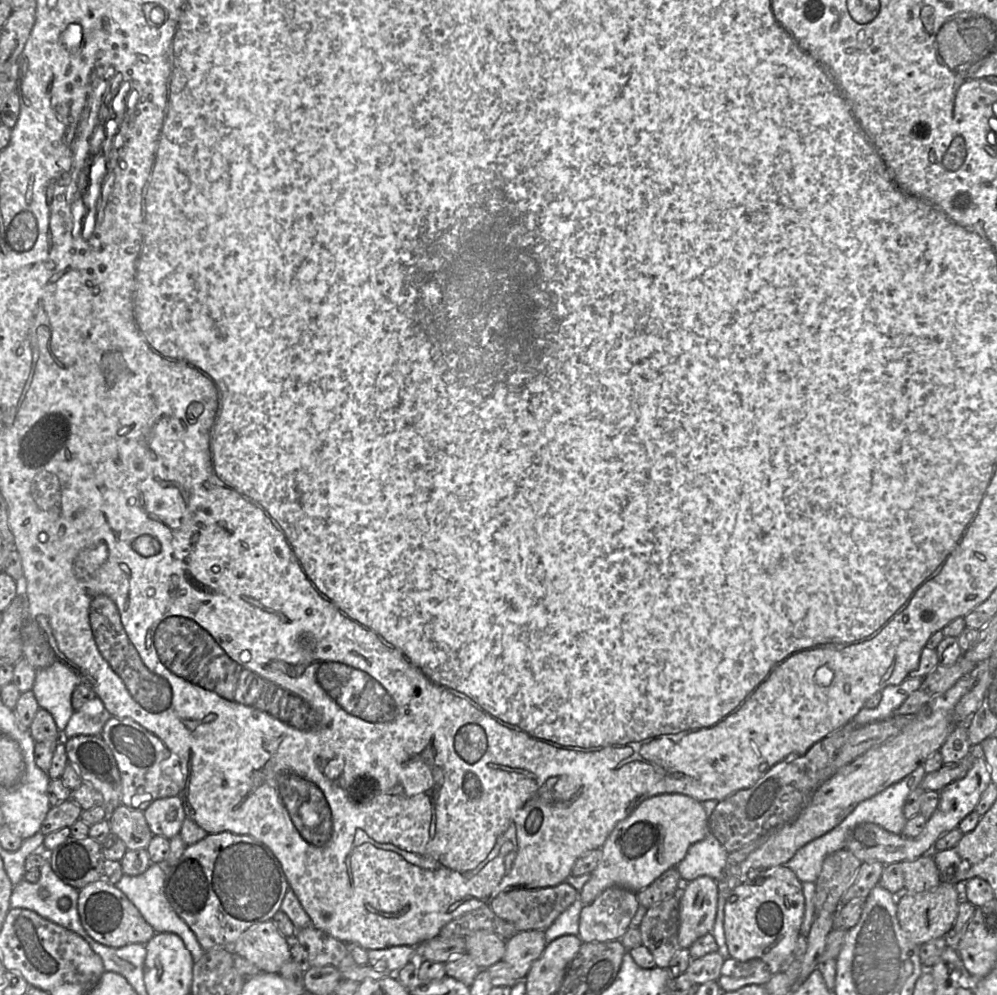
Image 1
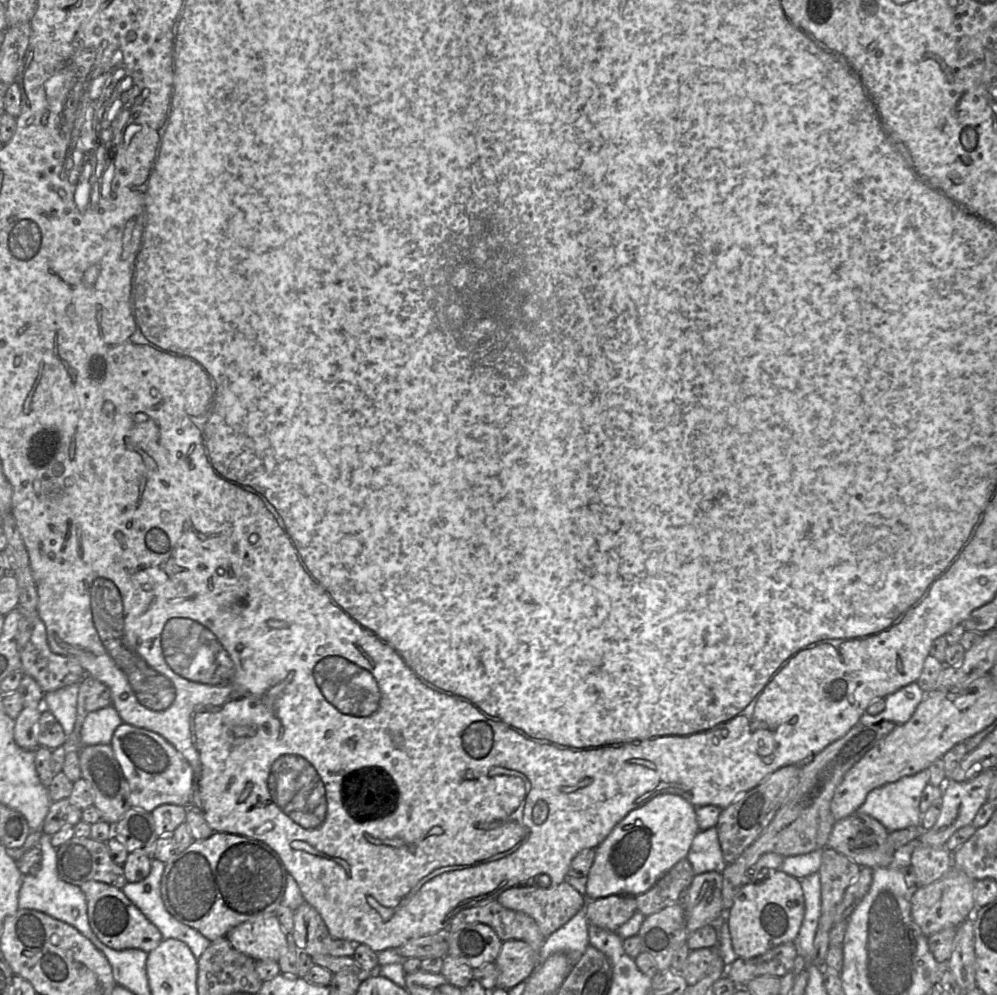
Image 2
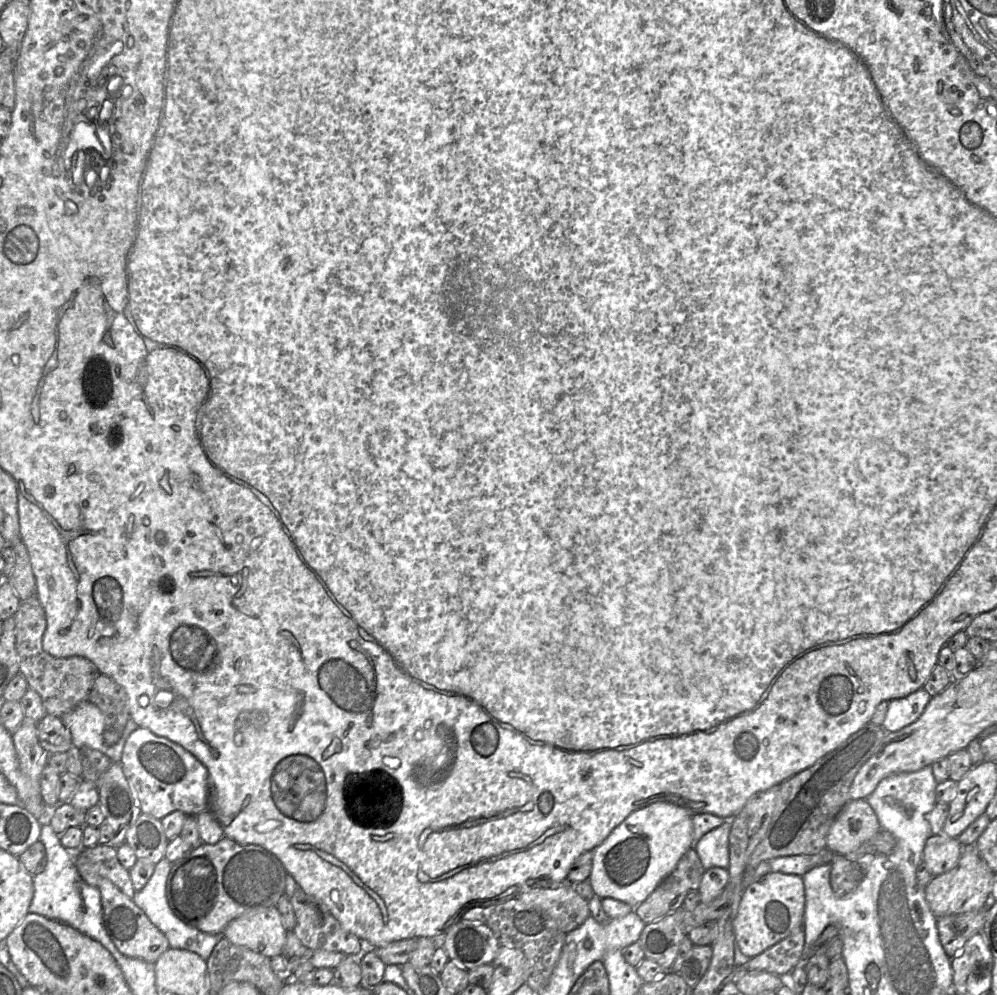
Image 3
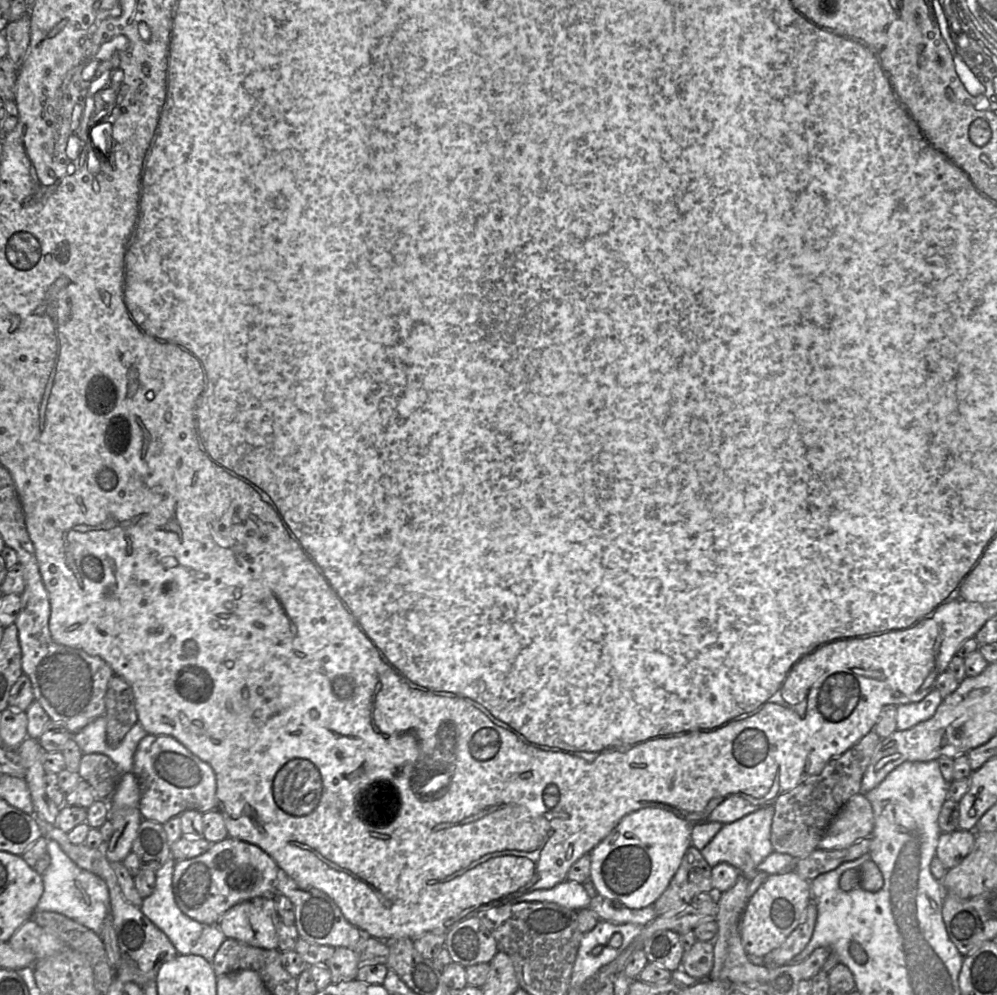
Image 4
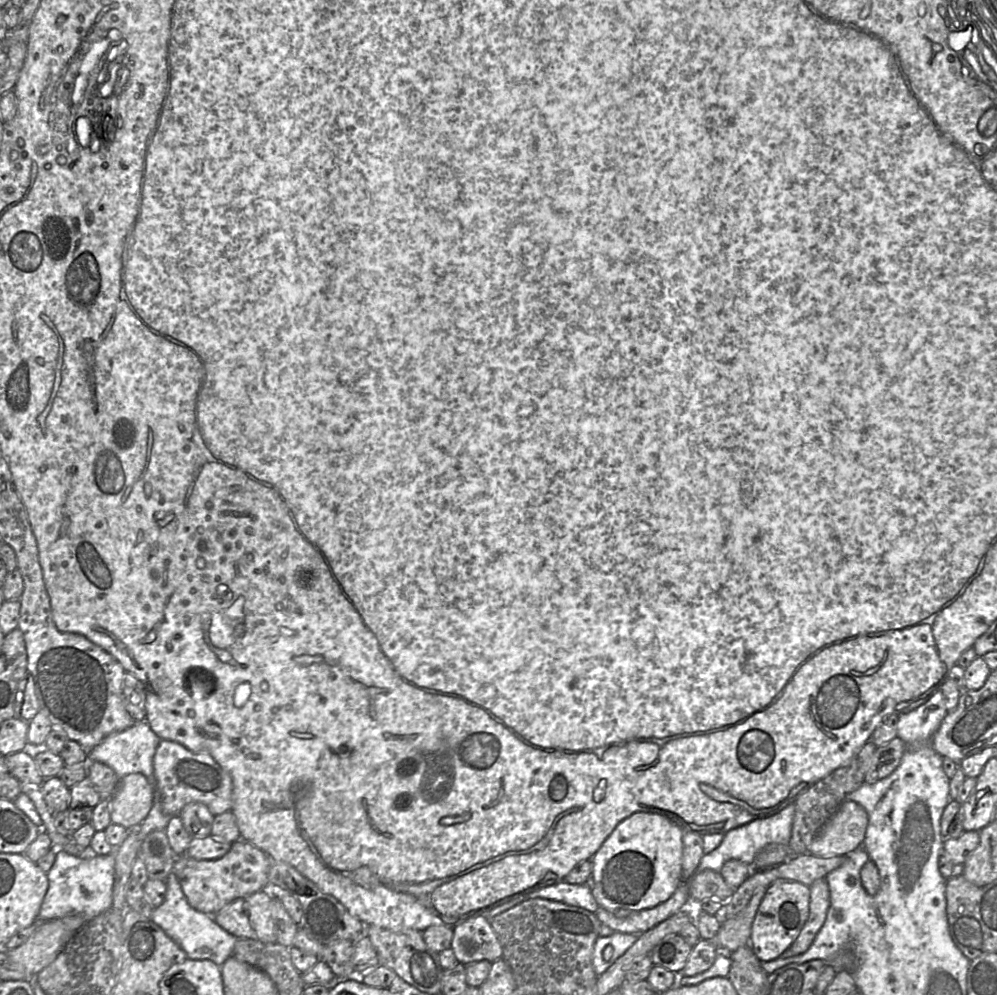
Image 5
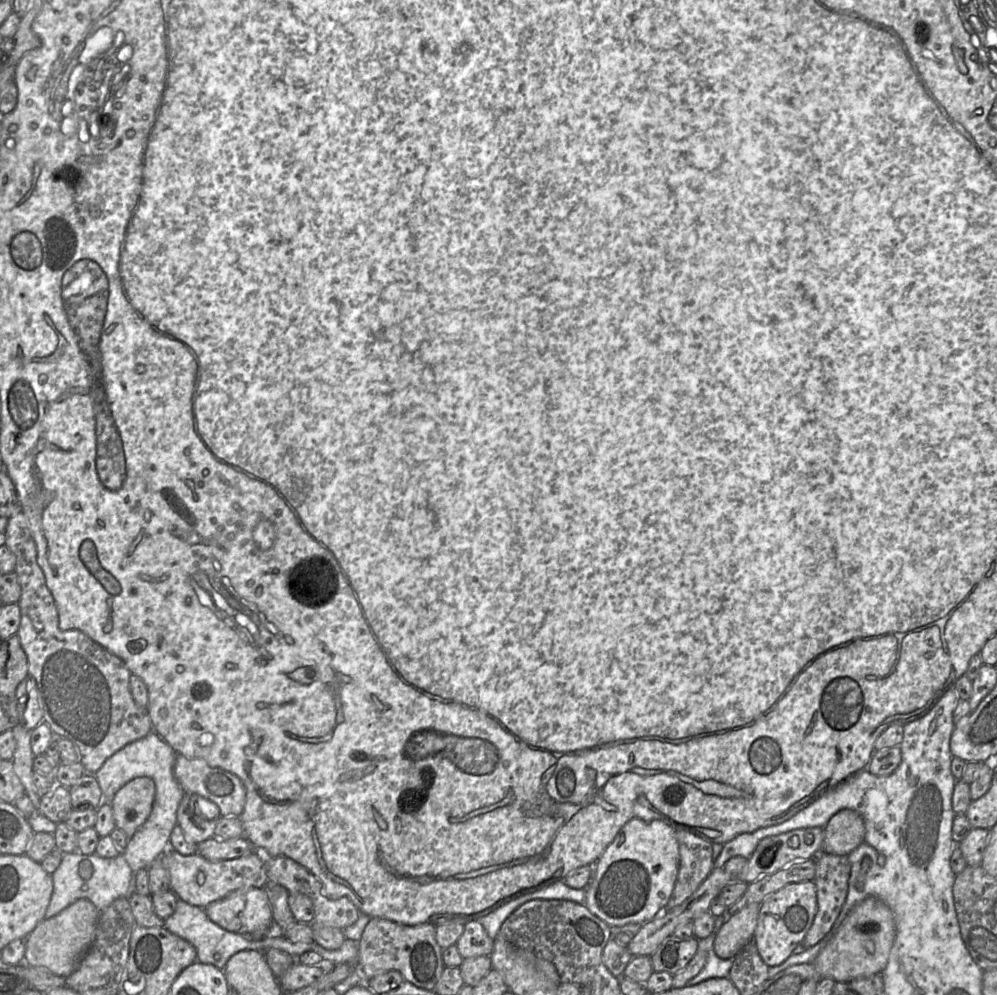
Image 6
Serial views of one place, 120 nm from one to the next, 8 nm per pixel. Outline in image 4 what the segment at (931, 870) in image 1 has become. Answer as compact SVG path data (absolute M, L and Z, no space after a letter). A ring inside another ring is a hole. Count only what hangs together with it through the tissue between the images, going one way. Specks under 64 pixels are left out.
M956 830L941 833L935 857L942 862L946 869L950 869L958 865L971 852L975 839L975 831Z

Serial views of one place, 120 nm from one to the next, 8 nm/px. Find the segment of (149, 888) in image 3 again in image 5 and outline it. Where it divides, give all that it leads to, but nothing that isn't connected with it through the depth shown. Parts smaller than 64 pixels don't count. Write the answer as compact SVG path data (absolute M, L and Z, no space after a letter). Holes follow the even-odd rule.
M173 872L169 874L165 882L167 885L165 900L159 907L154 908L151 921L161 927L186 952L189 959L207 959L221 967L232 955L238 938L220 927L212 916L190 906Z

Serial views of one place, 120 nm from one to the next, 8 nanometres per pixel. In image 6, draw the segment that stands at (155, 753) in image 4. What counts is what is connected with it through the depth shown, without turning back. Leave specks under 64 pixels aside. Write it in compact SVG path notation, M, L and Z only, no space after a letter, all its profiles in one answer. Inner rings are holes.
M176 754L173 774L185 793L192 793L214 802L221 816L239 817L246 802L246 790L242 781L232 772L210 766L205 760L187 758Z

